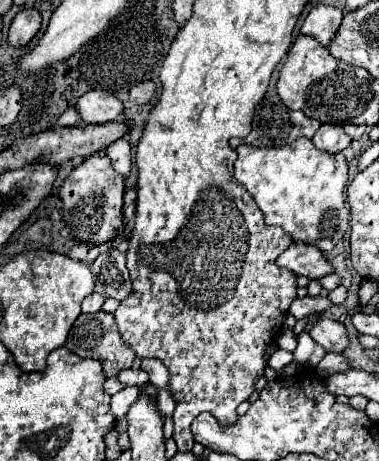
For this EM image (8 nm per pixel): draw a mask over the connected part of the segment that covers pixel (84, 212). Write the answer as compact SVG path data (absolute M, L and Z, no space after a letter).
M90 155L78 165L60 187L62 215L72 227L72 235L78 241L90 245L102 245L116 239L116 231L122 231L122 197L124 197L124 177L118 175L104 155Z

